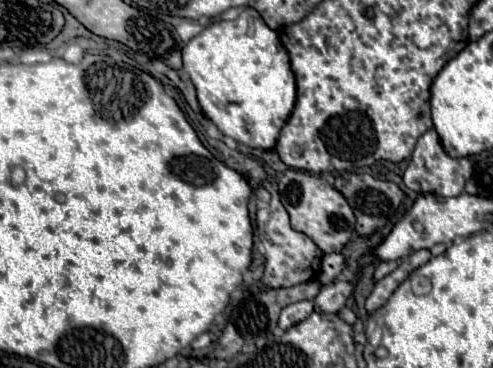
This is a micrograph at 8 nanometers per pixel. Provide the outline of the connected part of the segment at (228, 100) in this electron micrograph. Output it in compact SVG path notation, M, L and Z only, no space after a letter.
M246 8L236 20L218 20L206 26L182 48L182 68L188 72L202 112L214 122L214 126L228 138L234 138L244 146L260 146L260 140L278 140L282 126L286 124L296 102L296 80L286 48L278 34L266 26L262 16L254 8Z

